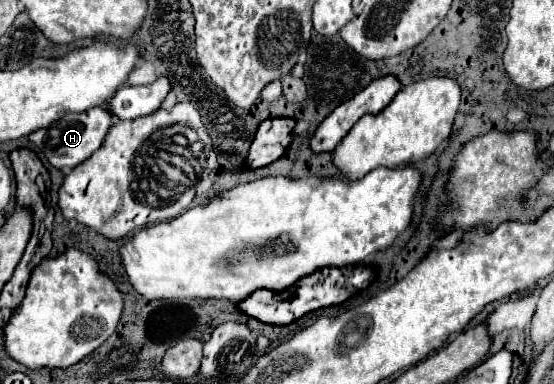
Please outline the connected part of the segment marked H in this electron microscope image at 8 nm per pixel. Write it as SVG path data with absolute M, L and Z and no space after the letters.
M96 106L96 108L90 108L80 114L66 114L64 118L54 122L50 128L42 128L38 132L32 132L30 142L34 144L34 148L40 154L44 154L48 158L48 162L54 168L58 168L58 170L74 168L76 164L84 162L92 152L96 152L102 146L104 136L112 128L112 124L114 124L114 116L106 108Z

